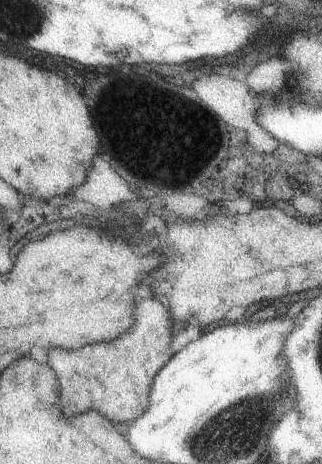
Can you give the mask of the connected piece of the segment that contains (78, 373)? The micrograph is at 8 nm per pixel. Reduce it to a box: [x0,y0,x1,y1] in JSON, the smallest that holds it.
[47,300,171,424]

